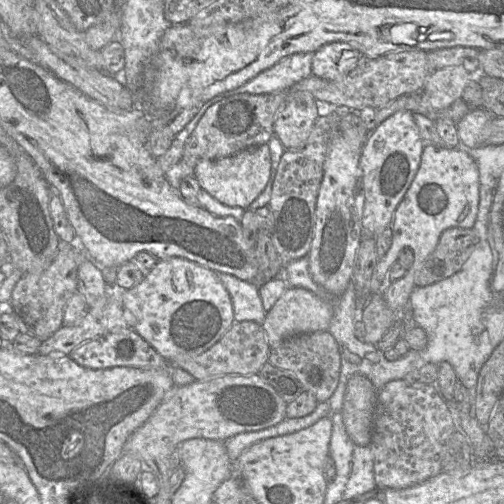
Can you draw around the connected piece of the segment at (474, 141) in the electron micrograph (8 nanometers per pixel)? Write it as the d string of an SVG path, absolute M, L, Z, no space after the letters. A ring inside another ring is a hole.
M471 108L457 123L459 144L469 148L485 145L488 139L488 123L493 115L484 108Z

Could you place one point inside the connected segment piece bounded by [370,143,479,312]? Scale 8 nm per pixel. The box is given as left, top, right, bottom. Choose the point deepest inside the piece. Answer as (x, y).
(444, 193)

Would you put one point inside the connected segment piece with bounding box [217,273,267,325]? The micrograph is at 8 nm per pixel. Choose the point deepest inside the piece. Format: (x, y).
(247, 305)

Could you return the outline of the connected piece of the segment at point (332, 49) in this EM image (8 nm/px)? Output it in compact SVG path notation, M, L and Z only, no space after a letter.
M333 42L313 53L312 74L331 81L342 80L352 71L363 54L352 44Z

